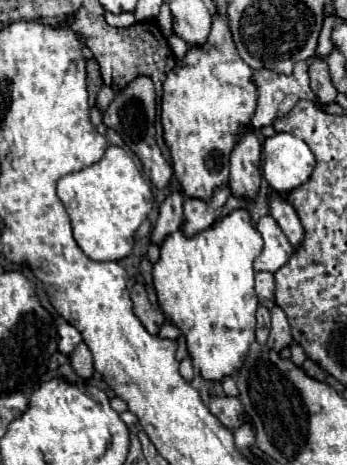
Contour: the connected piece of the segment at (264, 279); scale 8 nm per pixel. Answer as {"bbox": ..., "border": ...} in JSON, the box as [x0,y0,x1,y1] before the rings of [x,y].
{"bbox":[256,273,274,309],"border":[[[256,273],[256,295],[262,307],[272,309],[274,303],[274,277],[272,273]]]}

